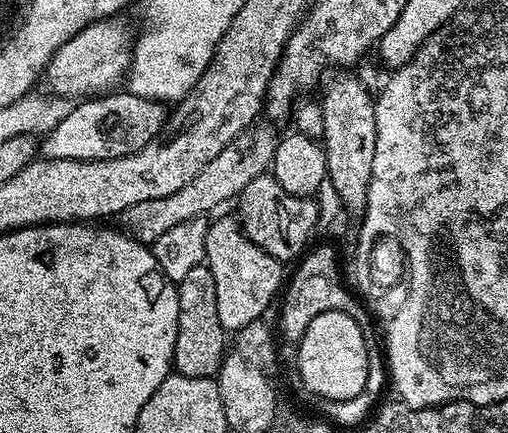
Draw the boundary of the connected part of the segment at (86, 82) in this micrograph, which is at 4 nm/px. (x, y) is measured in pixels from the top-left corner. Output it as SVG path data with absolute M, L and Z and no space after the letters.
M110 17L108 19L98 19L96 23L91 23L85 29L81 29L73 37L69 37L69 41L65 41L65 45L61 45L61 49L57 49L57 53L53 53L53 57L47 62L45 72L45 83L47 79L46 90L55 97L98 97L104 93L110 92L112 89L120 86L121 80L124 78L129 66L131 58L130 41L133 37L133 31L122 23L122 18Z

